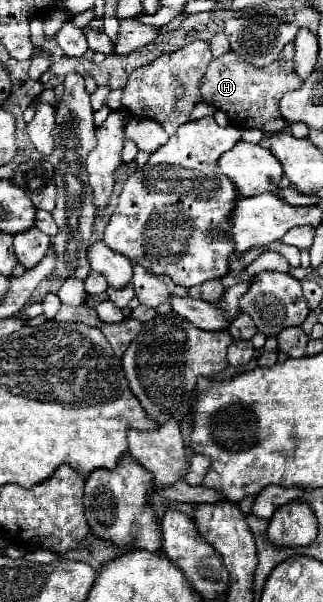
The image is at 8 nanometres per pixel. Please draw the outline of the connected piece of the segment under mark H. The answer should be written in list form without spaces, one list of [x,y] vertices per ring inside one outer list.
[[[228,51],[226,55],[212,59],[206,75],[200,81],[200,101],[224,111],[230,123],[238,129],[260,129],[264,133],[278,133],[286,127],[282,115],[278,113],[278,101],[284,93],[294,91],[302,85],[292,67],[292,57],[284,55],[274,65],[254,69],[240,59],[240,55]]]

